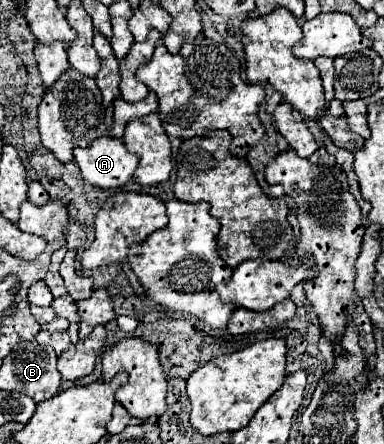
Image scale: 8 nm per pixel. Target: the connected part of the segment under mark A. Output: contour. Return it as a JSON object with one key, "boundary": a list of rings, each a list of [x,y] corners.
{"boundary":[[[103,135],[87,149],[75,147],[75,163],[83,179],[97,189],[119,189],[135,173],[139,157],[125,149],[123,141]]]}

